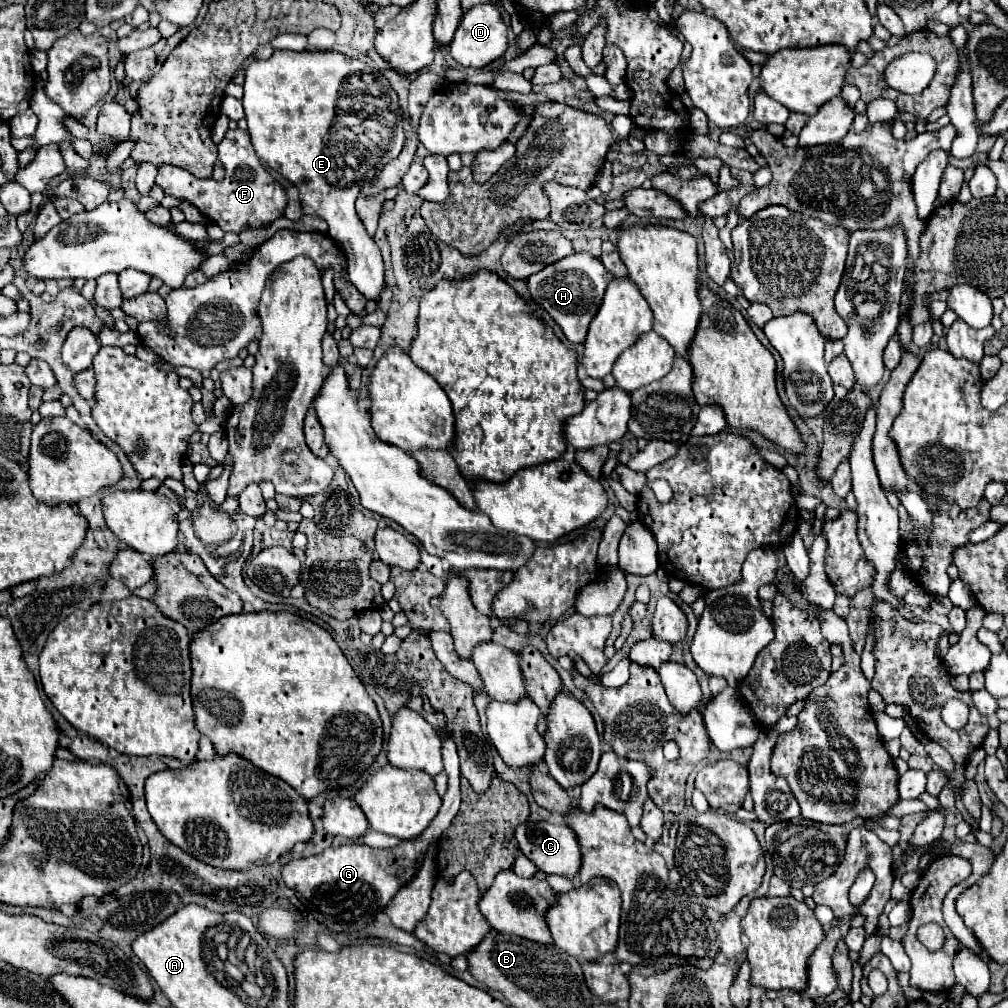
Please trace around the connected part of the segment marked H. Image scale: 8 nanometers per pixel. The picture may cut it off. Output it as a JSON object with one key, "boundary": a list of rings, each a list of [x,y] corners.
{"boundary":[[[574,252],[570,258],[562,258],[538,274],[532,274],[528,278],[528,288],[534,302],[540,304],[558,322],[570,344],[582,344],[612,278],[614,276],[602,266],[598,258],[590,256],[588,252]]]}

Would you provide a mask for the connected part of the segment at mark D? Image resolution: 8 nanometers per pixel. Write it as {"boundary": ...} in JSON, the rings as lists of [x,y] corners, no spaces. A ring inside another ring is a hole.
{"boundary":[[[490,2],[486,4],[476,4],[472,6],[460,20],[458,32],[454,34],[450,42],[450,54],[452,58],[464,66],[464,68],[484,68],[492,60],[500,58],[508,46],[508,30],[506,24],[502,22],[502,16],[498,8]]]}

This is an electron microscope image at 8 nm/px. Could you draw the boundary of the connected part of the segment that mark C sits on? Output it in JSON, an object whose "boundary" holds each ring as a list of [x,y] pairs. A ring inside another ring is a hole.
{"boundary":[[[526,820],[518,824],[516,828],[516,840],[520,850],[536,864],[538,870],[546,874],[562,874],[568,878],[574,878],[574,874],[580,868],[580,848],[574,832],[568,826],[554,826],[546,820]]]}

